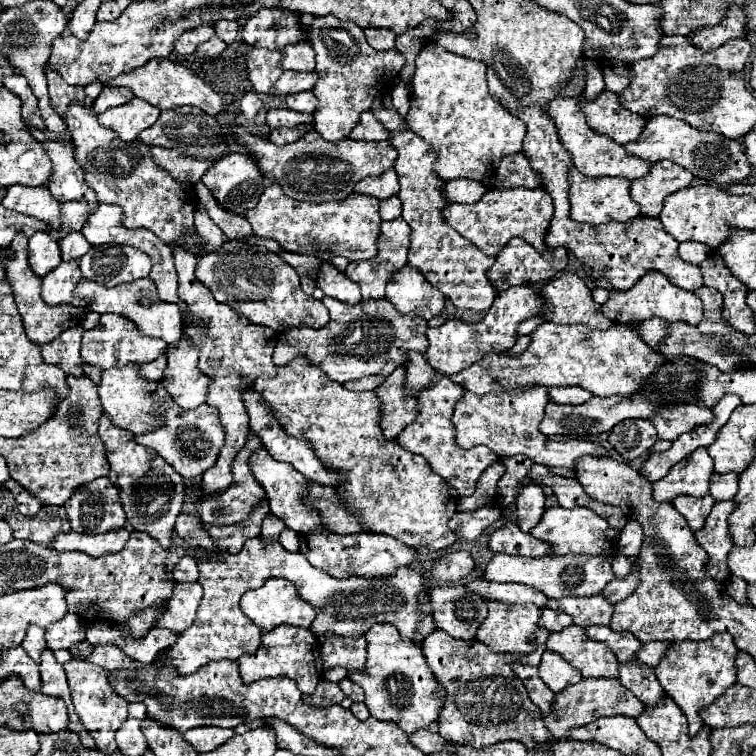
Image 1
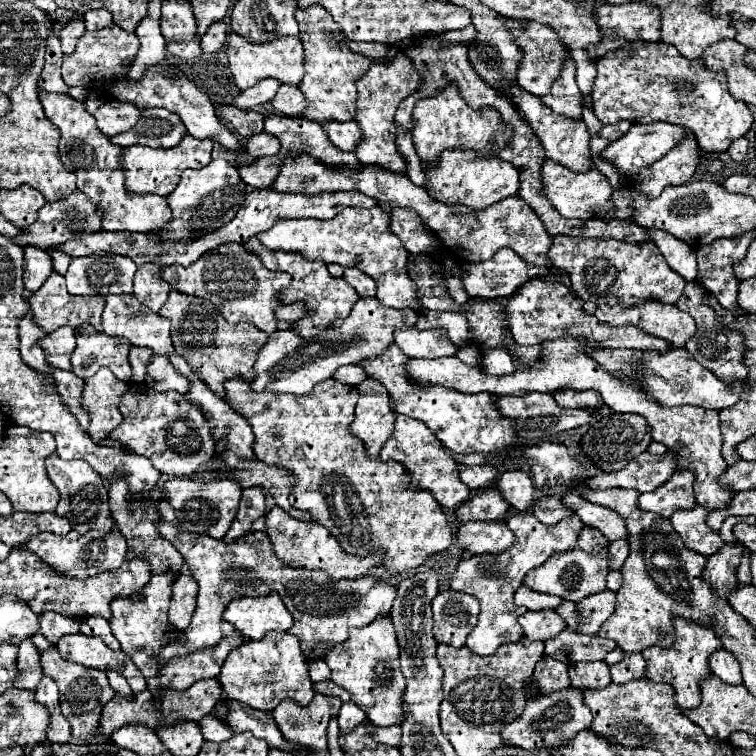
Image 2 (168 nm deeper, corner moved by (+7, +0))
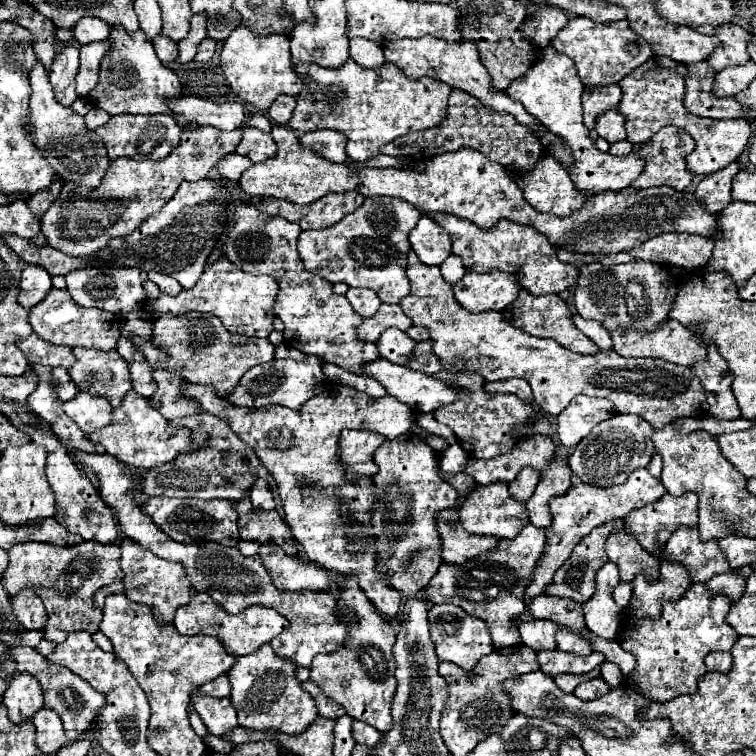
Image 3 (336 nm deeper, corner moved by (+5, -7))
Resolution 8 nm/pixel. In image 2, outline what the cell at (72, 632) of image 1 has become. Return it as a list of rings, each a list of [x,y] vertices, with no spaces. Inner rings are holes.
[[[42,613],[40,615],[40,633],[50,641],[56,643],[66,633],[80,631],[80,623],[74,617],[62,617],[58,613]]]

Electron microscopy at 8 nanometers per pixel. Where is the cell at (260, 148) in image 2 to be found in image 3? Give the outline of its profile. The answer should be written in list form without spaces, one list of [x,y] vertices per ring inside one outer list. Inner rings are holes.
[[[228,154],[218,162],[218,172],[222,176],[222,180],[230,180],[236,182],[244,170],[248,170],[252,166],[252,162],[246,156],[240,154]]]

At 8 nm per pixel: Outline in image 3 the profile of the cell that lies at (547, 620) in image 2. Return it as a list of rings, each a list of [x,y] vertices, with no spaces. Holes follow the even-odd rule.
[[[532,620],[532,622],[520,624],[522,642],[536,652],[538,650],[556,650],[556,642],[554,642],[556,630],[558,630],[558,626],[548,620]]]

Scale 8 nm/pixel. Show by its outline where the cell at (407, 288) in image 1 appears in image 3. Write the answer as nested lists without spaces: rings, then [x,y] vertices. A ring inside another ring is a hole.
[[[368,196],[360,208],[346,214],[334,226],[302,232],[298,238],[298,252],[304,268],[320,274],[324,280],[332,284],[344,282],[354,288],[370,288],[382,302],[396,304],[410,294],[404,268],[410,250],[408,234],[412,232],[412,226],[416,226],[418,218],[420,212],[402,198]]]

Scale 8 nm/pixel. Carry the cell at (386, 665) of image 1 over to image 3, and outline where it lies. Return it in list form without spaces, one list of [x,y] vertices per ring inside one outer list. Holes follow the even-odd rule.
[[[344,578],[338,582],[340,596],[338,596],[338,614],[342,614],[346,620],[354,620],[354,614],[358,618],[358,628],[348,630],[344,642],[336,652],[330,654],[318,654],[310,666],[310,680],[316,682],[322,692],[344,706],[344,710],[354,718],[370,724],[372,728],[380,732],[388,732],[392,728],[392,716],[390,716],[390,702],[396,692],[396,678],[394,678],[394,630],[392,624],[386,622],[372,602],[366,598],[366,594],[360,590],[356,578]]]

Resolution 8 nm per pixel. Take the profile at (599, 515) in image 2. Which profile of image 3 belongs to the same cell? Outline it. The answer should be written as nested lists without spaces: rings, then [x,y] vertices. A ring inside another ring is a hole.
[[[628,532],[612,534],[606,540],[606,554],[610,562],[618,566],[620,580],[632,582],[638,574],[644,574],[650,582],[656,582],[660,576],[660,560],[650,556],[646,550],[640,548],[636,538],[632,538]]]

